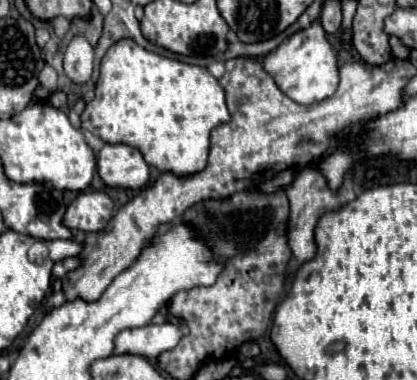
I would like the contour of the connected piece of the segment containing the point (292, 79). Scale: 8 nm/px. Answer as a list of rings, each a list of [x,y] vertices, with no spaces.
[[[313,22],[309,28],[295,32],[289,40],[279,44],[263,60],[263,68],[273,76],[275,84],[291,100],[299,104],[315,104],[323,98],[329,98],[337,90],[339,82],[339,52],[327,40],[325,30],[319,22]]]

